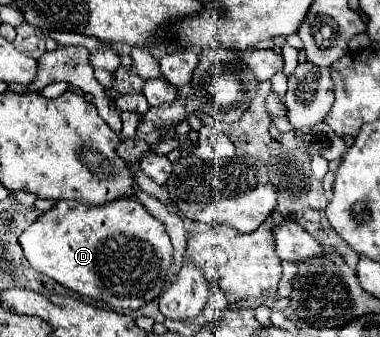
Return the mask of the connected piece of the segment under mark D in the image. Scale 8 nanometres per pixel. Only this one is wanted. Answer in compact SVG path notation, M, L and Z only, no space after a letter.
M121 198L103 206L59 200L19 236L19 242L25 258L37 272L53 278L61 286L71 288L81 296L103 300L117 310L139 310L143 304L155 300L161 294L173 252L171 240L167 232L163 232L163 224L159 224L159 220L151 220L151 216L143 212L143 206L135 198Z

